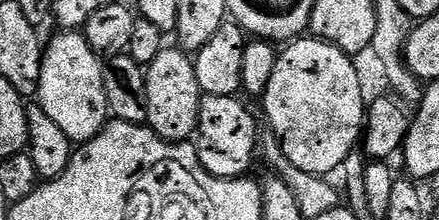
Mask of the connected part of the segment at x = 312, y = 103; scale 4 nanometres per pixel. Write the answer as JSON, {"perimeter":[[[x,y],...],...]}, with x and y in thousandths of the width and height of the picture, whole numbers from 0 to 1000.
{"perimeter":[[[715,164],[670,177],[633,250],[595,459],[608,555],[645,659],[642,714],[679,768],[713,795],[752,795],[752,773],[770,777],[797,682],[820,659],[831,450],[818,318],[800,282],[802,250]]]}

